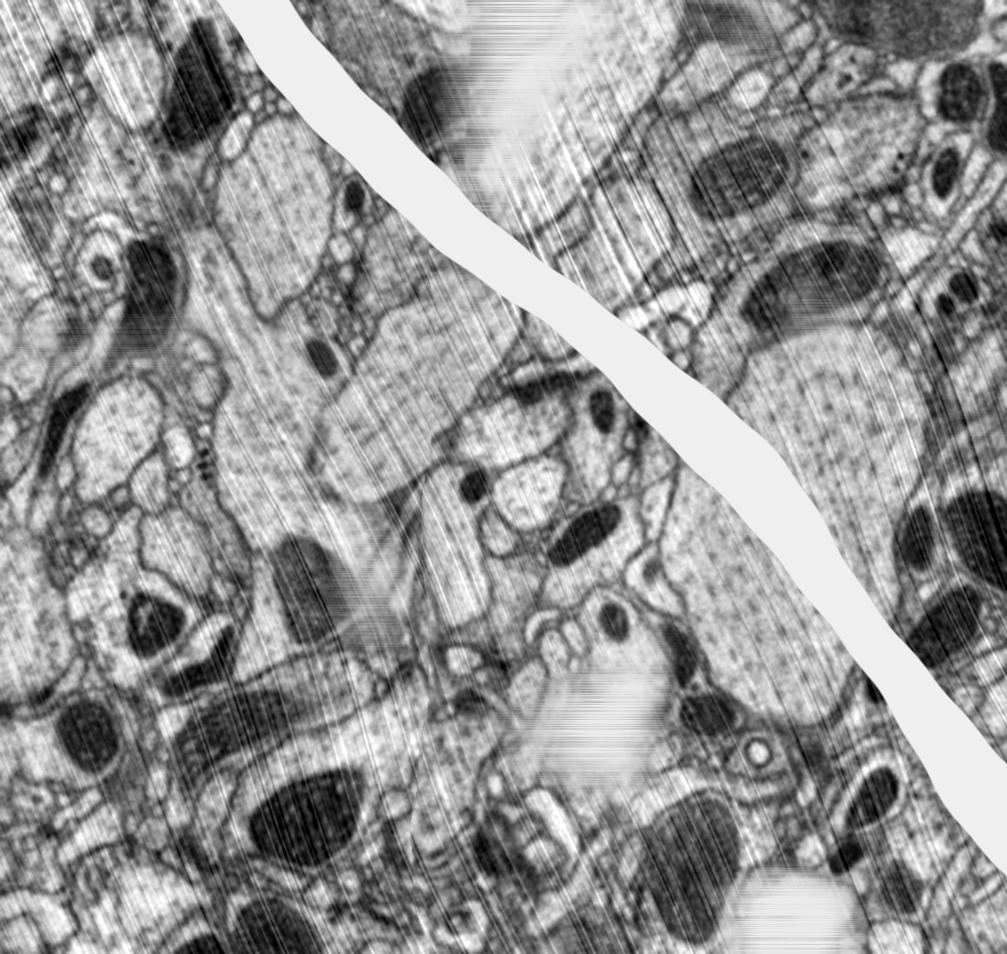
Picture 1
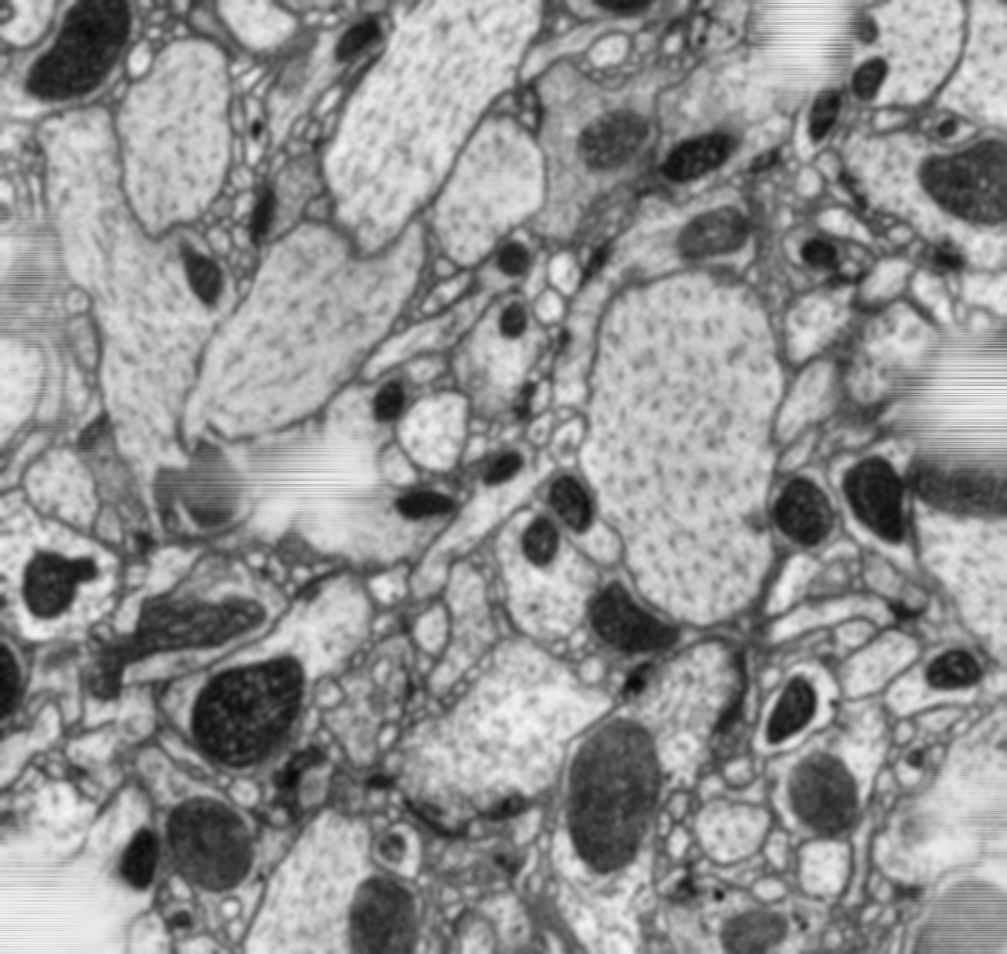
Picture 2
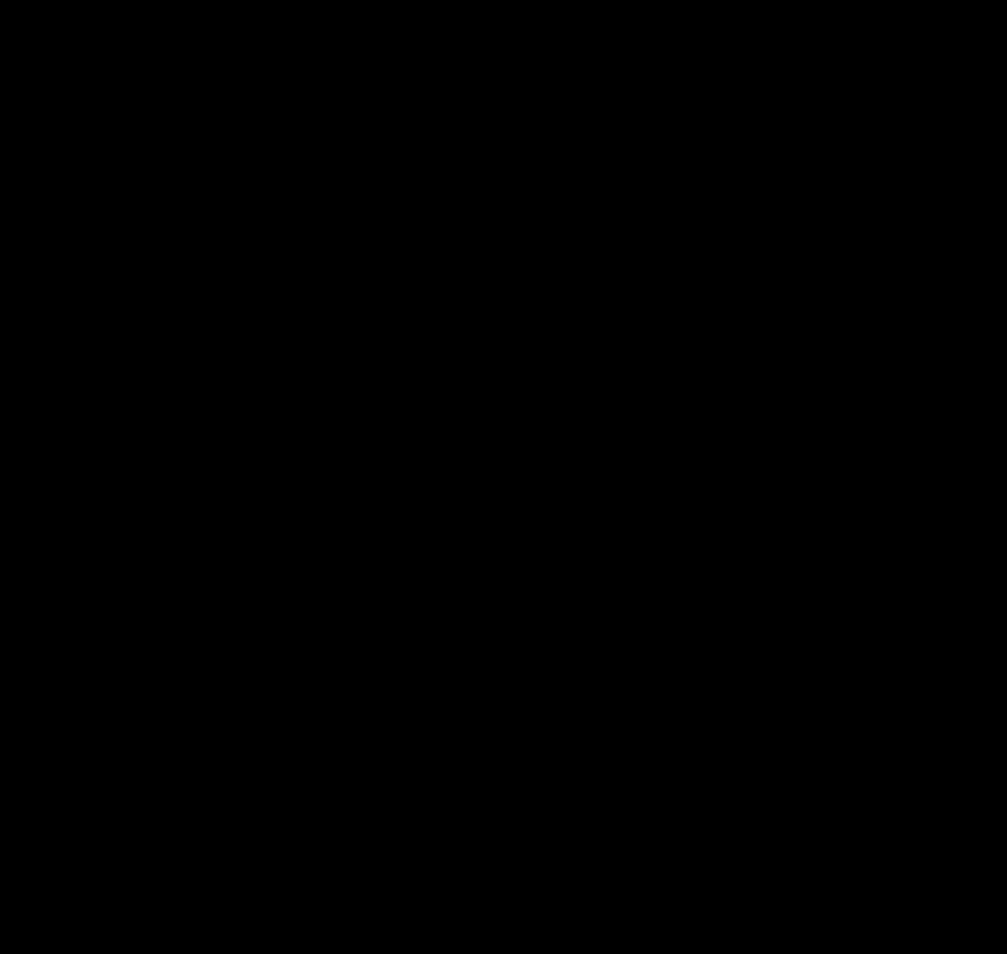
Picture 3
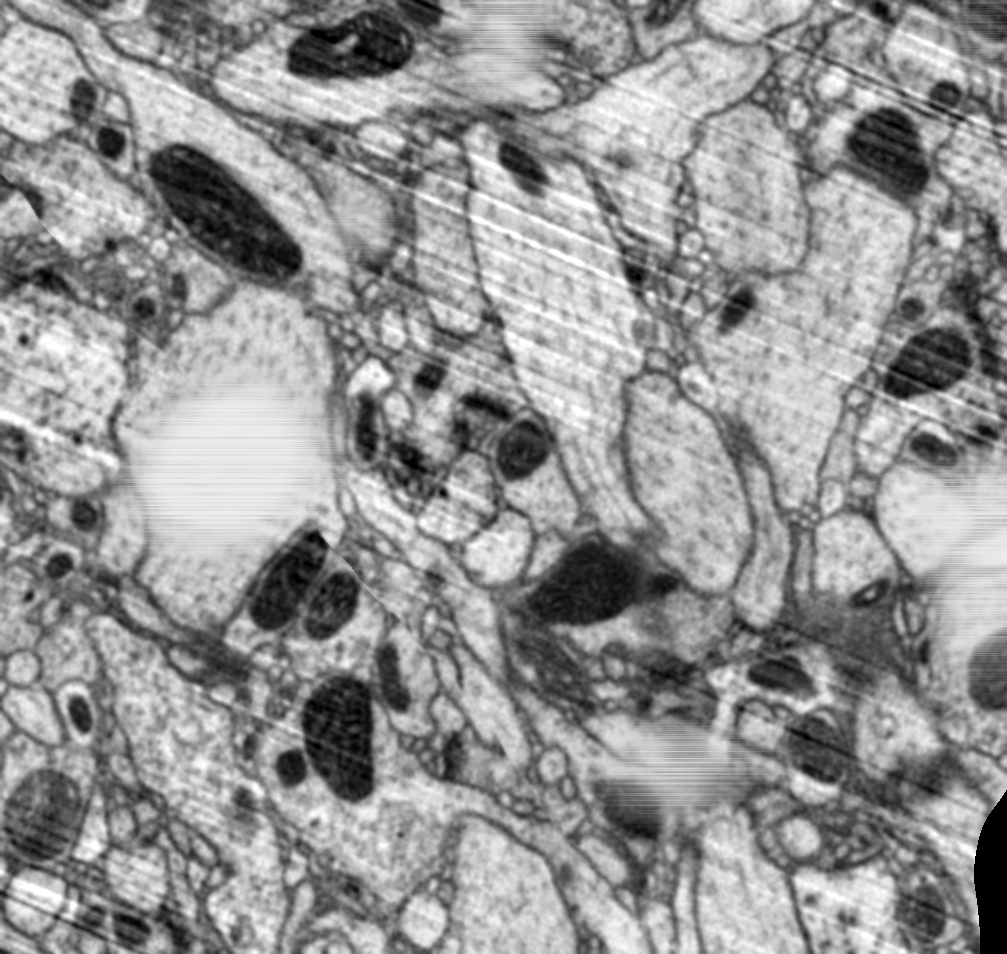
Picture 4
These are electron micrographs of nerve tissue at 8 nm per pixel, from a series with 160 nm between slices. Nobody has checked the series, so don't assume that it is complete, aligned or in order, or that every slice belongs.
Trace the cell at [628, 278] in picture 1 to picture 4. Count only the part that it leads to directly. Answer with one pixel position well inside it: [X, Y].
[442, 270]

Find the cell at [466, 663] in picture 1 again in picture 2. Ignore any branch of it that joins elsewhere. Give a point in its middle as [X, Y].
[389, 588]

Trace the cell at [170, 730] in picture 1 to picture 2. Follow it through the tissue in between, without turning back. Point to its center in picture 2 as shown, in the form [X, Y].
[2, 764]

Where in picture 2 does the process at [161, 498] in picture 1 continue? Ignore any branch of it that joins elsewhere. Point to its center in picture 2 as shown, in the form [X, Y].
[50, 412]

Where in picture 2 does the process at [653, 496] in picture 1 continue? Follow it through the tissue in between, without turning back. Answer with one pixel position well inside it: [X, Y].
[565, 440]

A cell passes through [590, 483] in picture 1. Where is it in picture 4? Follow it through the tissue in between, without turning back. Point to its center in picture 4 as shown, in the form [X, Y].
[474, 372]

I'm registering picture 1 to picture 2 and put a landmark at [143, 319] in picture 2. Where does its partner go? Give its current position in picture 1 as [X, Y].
[250, 378]

